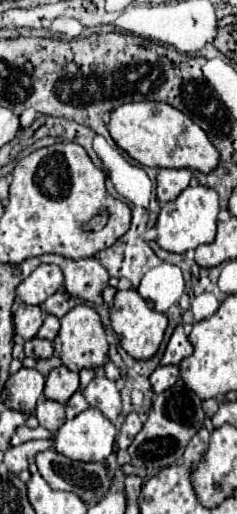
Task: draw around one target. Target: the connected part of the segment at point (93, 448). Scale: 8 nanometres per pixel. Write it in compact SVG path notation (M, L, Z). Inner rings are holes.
M96 408L80 412L76 418L66 420L56 432L54 448L58 454L78 462L98 462L112 454L116 440L114 424Z

